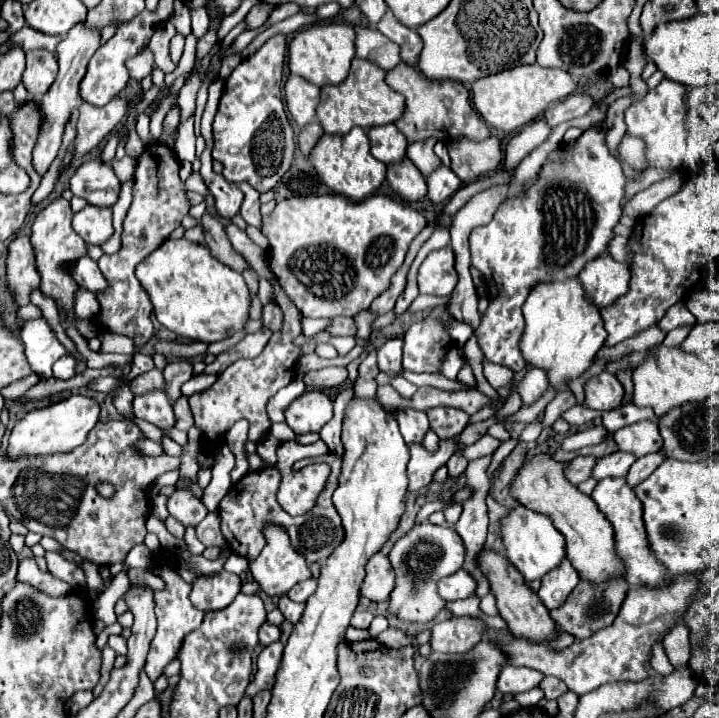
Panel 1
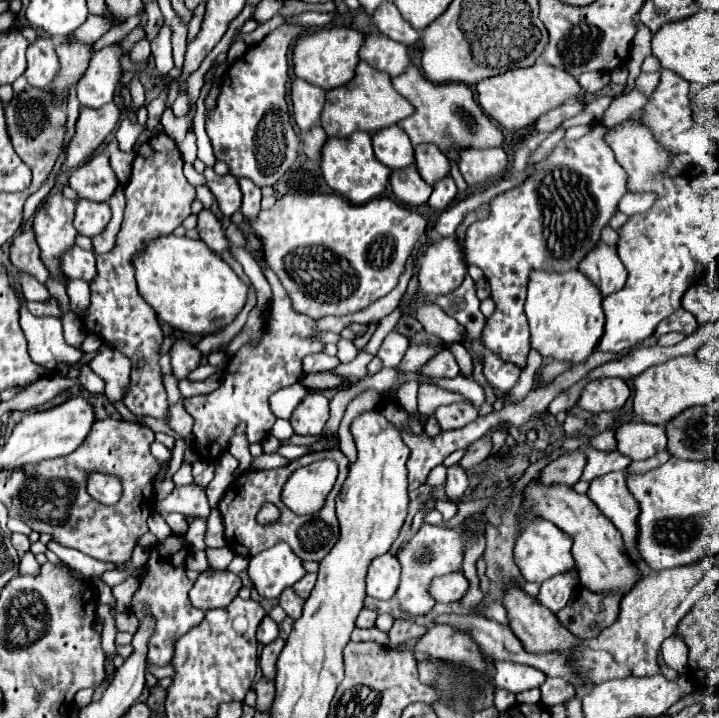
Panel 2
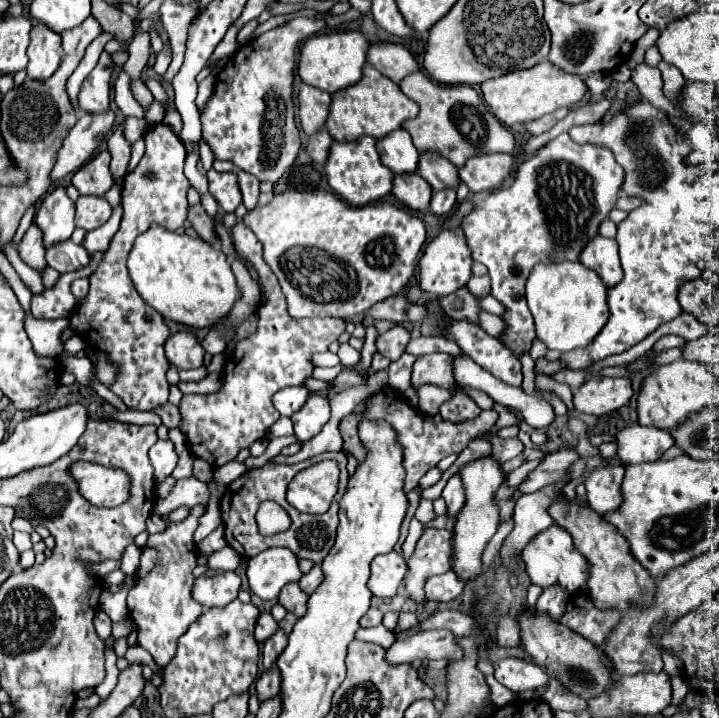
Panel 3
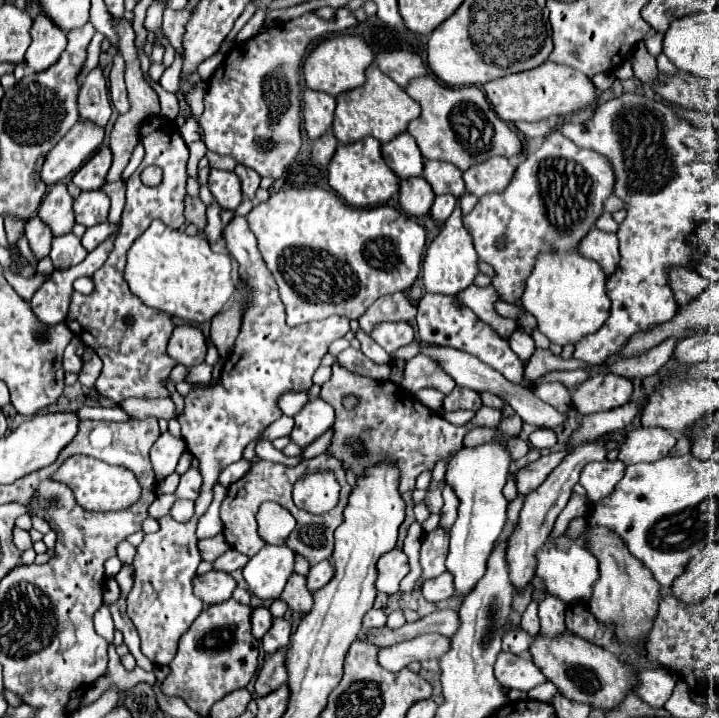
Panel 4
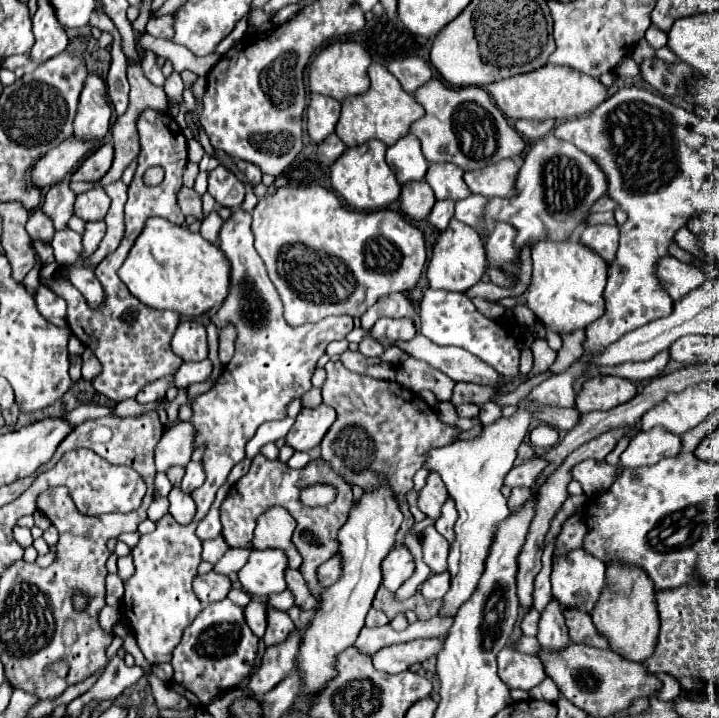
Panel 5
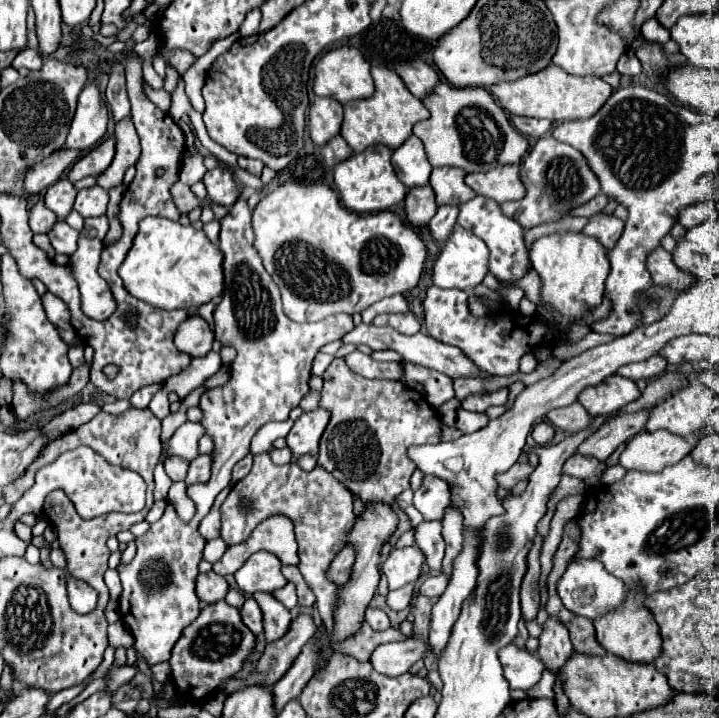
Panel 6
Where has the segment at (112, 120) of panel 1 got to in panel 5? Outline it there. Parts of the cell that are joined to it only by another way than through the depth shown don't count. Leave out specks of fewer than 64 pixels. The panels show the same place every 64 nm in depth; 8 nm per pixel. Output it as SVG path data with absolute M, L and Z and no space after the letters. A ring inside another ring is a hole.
M72 136L64 140L58 148L52 148L38 164L34 164L34 172L30 174L38 188L50 188L58 184L66 174L70 174L94 148L94 142L74 140Z

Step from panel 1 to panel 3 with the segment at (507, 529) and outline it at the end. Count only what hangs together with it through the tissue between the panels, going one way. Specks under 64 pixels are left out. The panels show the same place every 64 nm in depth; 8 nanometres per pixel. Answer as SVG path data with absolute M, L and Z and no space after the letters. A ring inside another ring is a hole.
M552 526L546 532L538 534L522 552L522 560L526 564L526 574L530 576L532 584L538 584L542 588L560 586L566 590L568 596L574 596L576 592L586 592L586 582L590 578L590 564L588 560L574 548L572 536L560 528Z

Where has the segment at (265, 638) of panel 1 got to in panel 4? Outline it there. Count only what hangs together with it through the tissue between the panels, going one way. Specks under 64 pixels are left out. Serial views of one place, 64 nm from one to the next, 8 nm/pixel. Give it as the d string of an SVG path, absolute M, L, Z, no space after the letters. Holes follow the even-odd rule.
M256 606L252 608L252 614L250 614L250 622L252 622L252 634L262 640L262 636L270 630L272 626L272 614L268 608L264 606Z

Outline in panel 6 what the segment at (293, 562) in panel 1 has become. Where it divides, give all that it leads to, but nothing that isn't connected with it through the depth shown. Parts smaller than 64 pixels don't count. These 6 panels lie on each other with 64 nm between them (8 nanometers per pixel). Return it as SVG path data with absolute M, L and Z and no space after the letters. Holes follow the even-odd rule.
M260 550L252 554L240 570L234 572L234 578L244 594L254 594L258 590L274 592L286 584L286 578L282 576L280 568L282 564L274 554Z

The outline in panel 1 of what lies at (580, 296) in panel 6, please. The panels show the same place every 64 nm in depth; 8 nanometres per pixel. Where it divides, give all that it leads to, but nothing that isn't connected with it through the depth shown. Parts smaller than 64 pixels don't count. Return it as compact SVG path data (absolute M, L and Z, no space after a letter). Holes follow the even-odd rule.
M570 278L564 282L552 280L536 284L526 298L522 312L526 318L526 328L520 346L526 362L534 364L536 368L546 368L550 384L558 392L566 390L566 382L578 378L590 368L596 352L606 340L600 310L588 298L580 278Z

